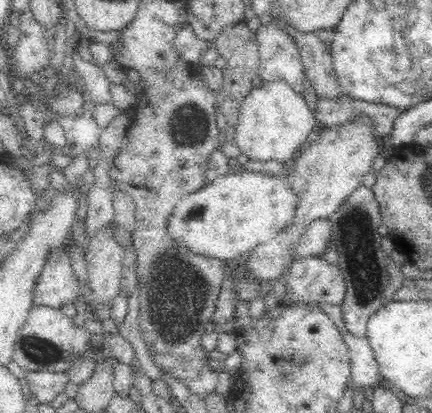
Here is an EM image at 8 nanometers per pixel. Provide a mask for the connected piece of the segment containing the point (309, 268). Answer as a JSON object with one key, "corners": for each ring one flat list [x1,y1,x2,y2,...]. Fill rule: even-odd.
{"corners":[[319,257,304,258,296,261,296,263,290,267,288,275,283,279,284,282,287,283,288,288,288,294,285,298,287,303,316,303,322,301,341,306,344,303,347,283,344,281,341,269,339,266,328,265]]}

